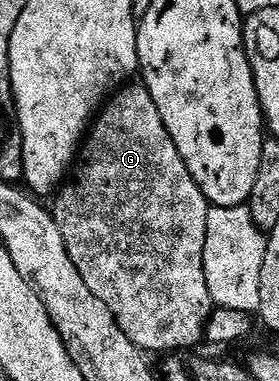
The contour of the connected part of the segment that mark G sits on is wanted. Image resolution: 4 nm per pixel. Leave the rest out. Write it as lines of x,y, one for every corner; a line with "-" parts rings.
128,83
102,106
77,161
53,197
53,216
61,227
61,239
65,239
73,267
81,271
89,291
113,311
117,327
137,348
162,355
194,350
191,348
204,340
204,325
213,310
203,270
209,202
189,175
189,167
185,167
185,159
181,159
181,151
177,151
146,85

